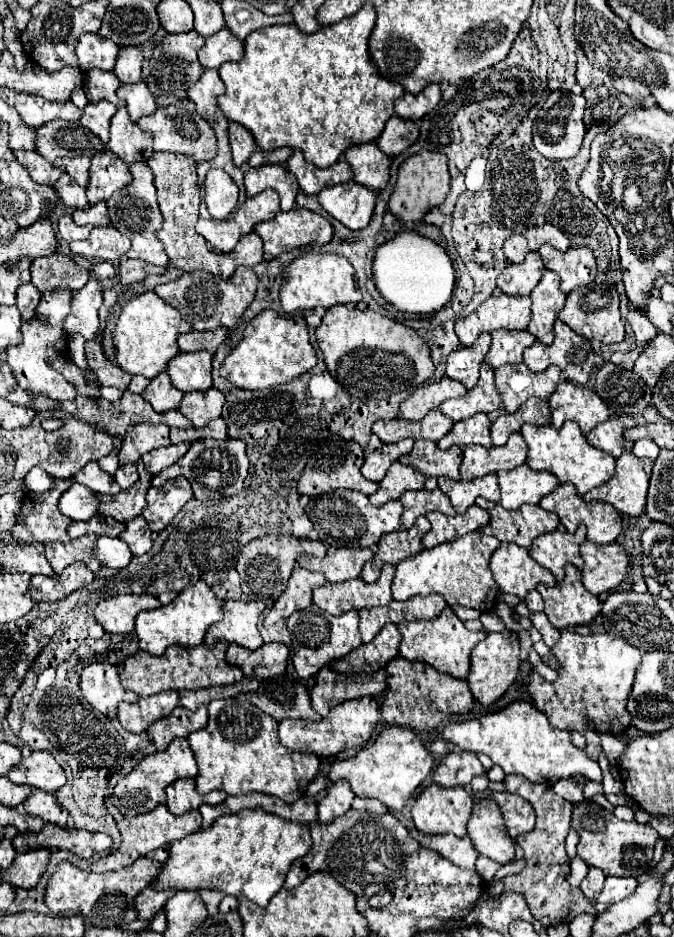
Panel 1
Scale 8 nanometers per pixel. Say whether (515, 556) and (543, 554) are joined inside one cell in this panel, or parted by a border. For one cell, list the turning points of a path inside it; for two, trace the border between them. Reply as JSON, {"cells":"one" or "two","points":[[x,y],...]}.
{"cells":"two","points":[[529,549],[532,558],[538,564],[544,566],[544,568],[548,568],[554,574],[557,583]]}

